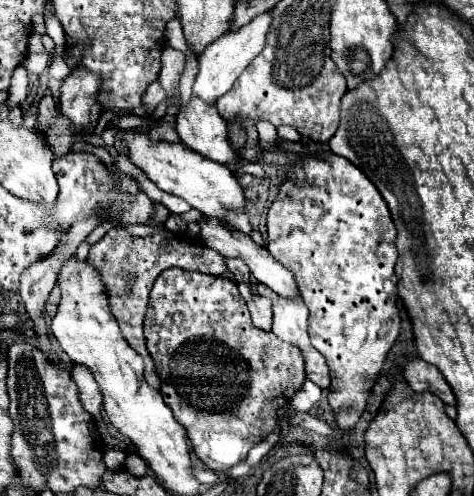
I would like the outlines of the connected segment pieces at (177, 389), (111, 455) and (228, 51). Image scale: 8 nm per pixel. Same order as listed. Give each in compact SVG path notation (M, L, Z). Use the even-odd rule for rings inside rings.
M183 269L163 271L151 293L145 313L147 349L161 379L163 401L187 433L195 455L211 471L227 471L245 461L249 449L275 429L277 409L287 405L305 381L303 357L295 345L265 333L251 323L249 309L237 283L221 275L189 273Z
M107 451L105 453L105 465L107 469L119 469L119 465L123 465L127 453L125 451Z
M265 11L257 17L253 17L247 25L233 29L233 31L225 33L223 37L219 37L215 43L211 43L203 51L203 55L197 57L199 59L199 75L193 85L193 95L201 97L207 103L215 103L221 95L225 95L233 87L237 77L245 71L245 67L263 51L265 35L267 35L271 21L273 21L273 15L269 11Z

